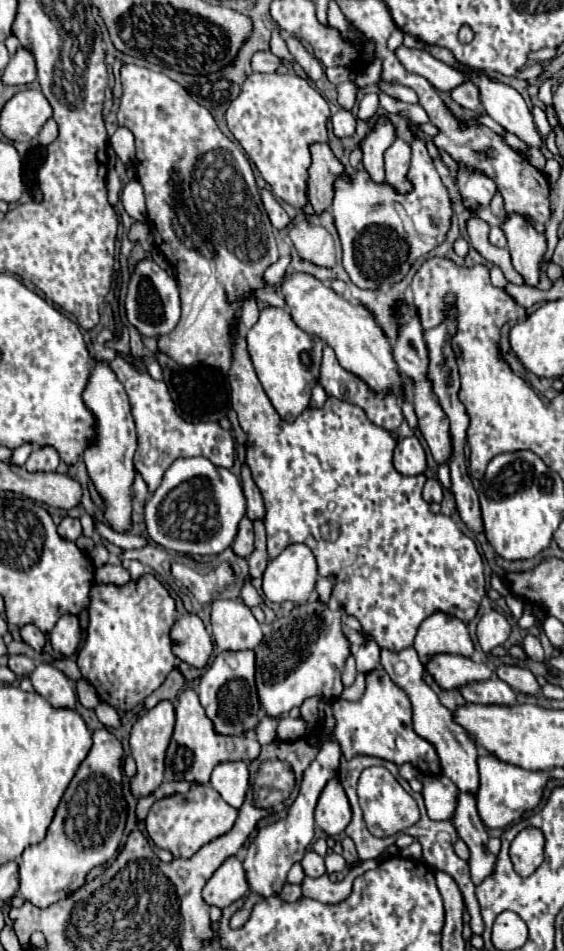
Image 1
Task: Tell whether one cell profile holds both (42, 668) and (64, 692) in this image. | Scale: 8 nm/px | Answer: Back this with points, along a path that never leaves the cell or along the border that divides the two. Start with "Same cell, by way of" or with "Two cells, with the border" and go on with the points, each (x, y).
Same cell, by way of (58, 677)

